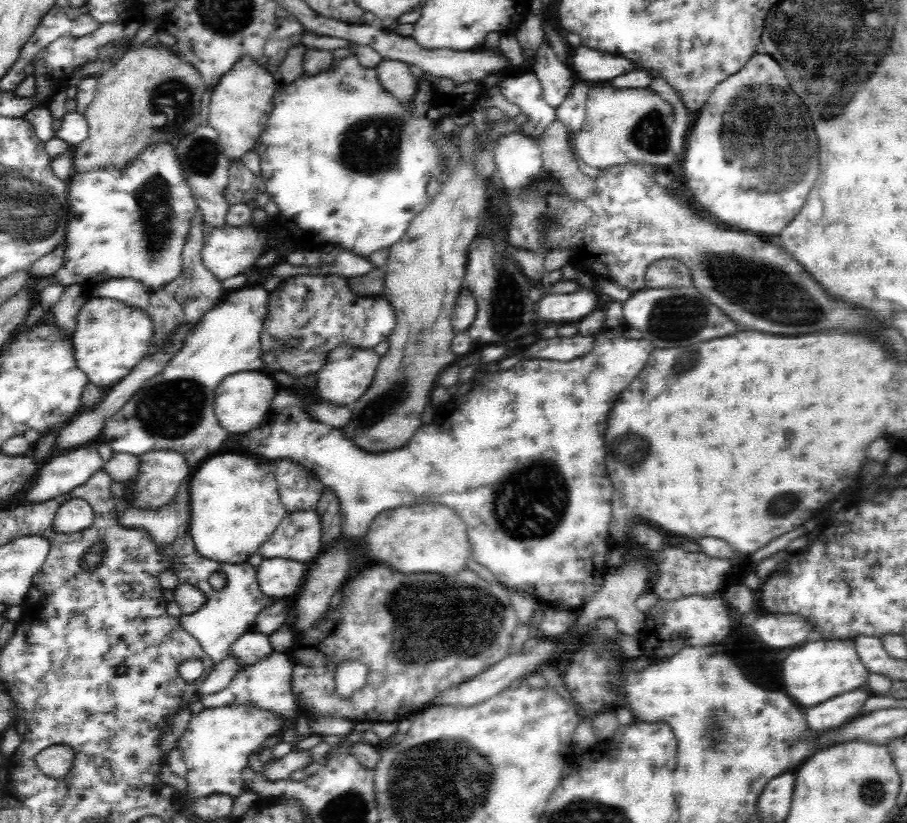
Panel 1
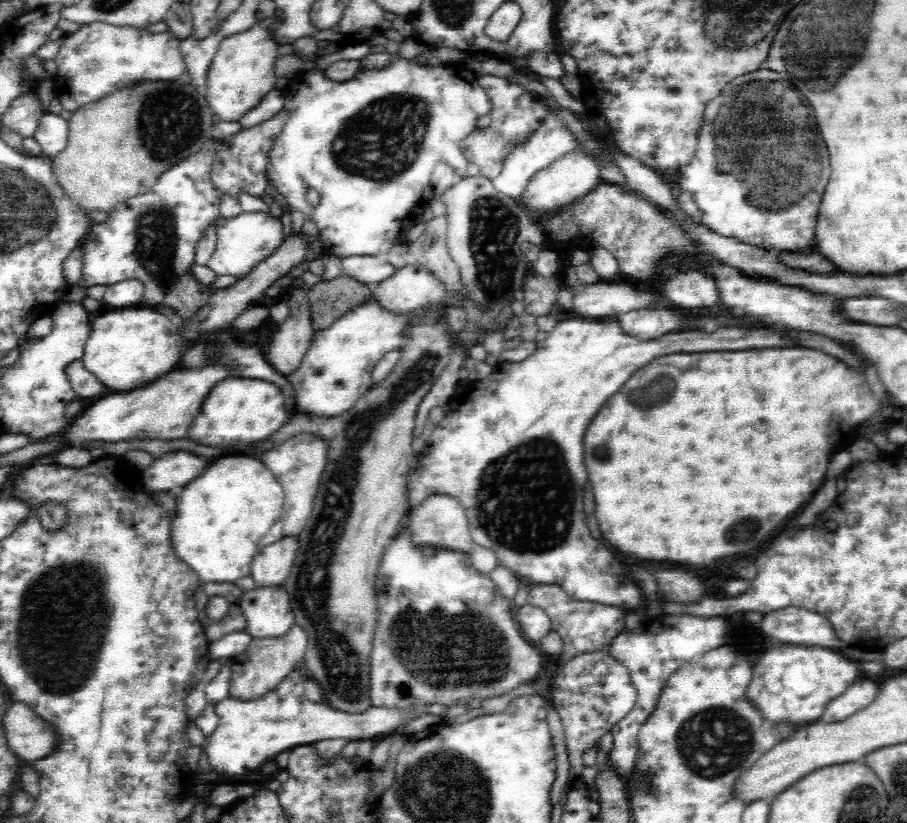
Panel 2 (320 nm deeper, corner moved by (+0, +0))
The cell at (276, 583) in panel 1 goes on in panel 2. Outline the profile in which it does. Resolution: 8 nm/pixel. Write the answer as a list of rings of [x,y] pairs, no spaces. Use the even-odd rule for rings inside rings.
[[[255,588],[237,603],[244,615],[244,631],[251,638],[280,638],[295,622],[284,588]]]

